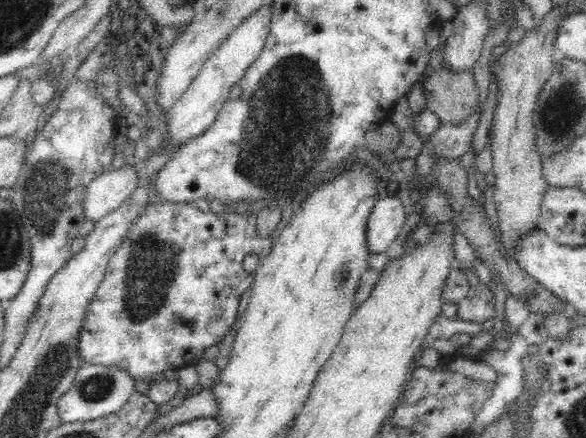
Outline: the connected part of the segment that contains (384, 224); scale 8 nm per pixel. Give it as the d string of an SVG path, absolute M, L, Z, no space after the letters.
M390 194L374 202L366 220L366 243L371 254L385 254L399 238L405 224L405 213L399 197Z

